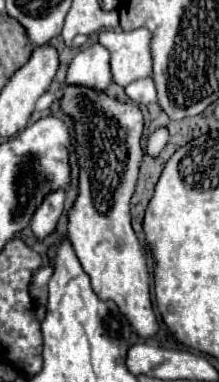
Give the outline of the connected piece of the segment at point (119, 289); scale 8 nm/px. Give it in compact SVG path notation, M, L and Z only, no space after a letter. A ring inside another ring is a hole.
M64 84L60 110L74 122L76 160L78 160L78 196L68 214L68 236L74 252L90 276L94 292L102 300L114 300L128 316L138 336L150 338L158 324L150 302L150 280L144 250L132 230L130 198L136 190L144 150L140 144L144 116L140 106L120 102L102 90L78 84Z

